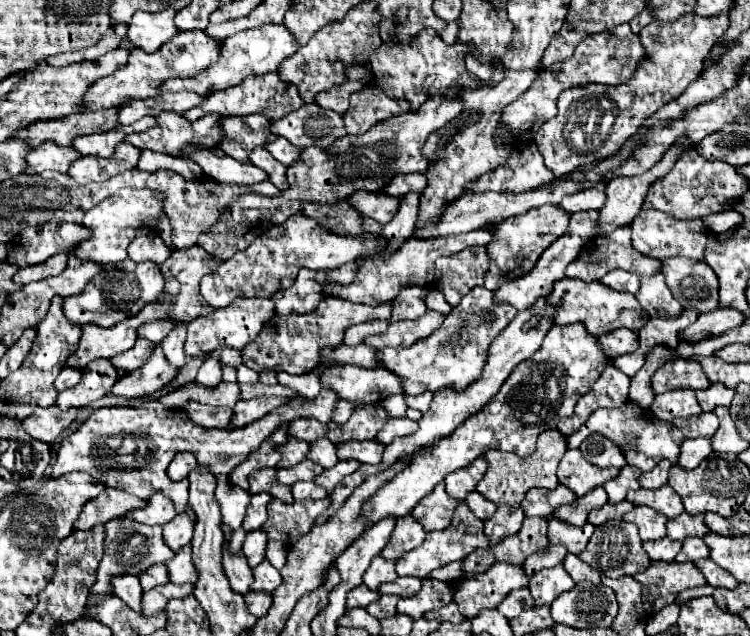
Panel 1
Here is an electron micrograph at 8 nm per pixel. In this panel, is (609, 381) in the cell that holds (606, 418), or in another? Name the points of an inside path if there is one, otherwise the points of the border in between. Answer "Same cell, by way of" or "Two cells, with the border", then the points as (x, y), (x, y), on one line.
Two cells, with the border (567, 438), (576, 433), (576, 431), (579, 431), (594, 411), (601, 408), (622, 407), (629, 400)

